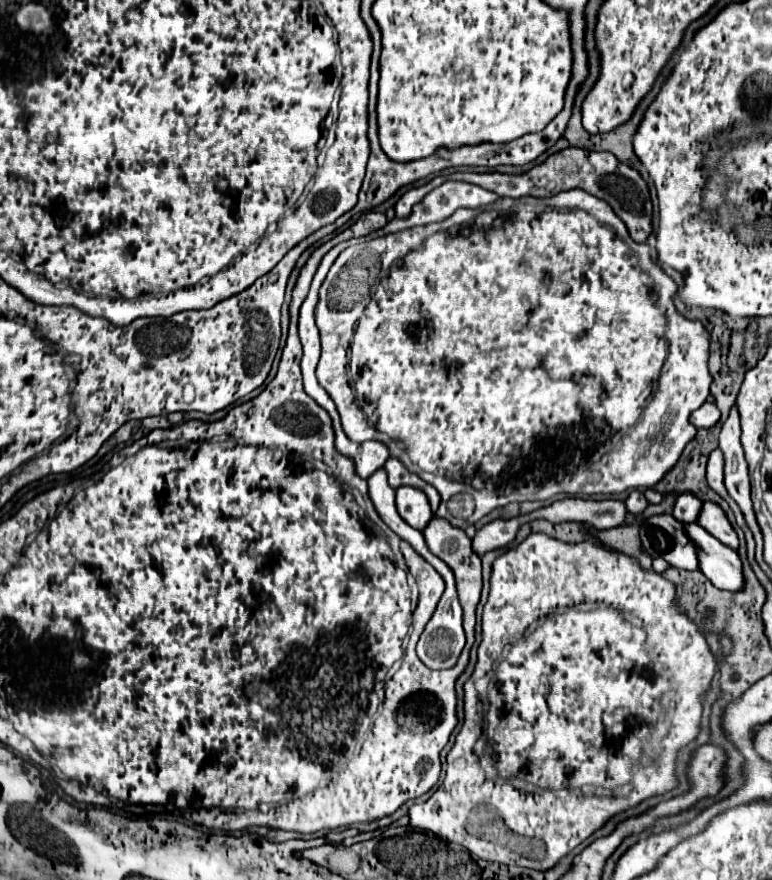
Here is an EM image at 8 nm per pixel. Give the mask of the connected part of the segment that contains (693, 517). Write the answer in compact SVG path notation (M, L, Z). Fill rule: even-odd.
M683 491L677 495L675 501L675 509L673 509L673 517L681 523L693 523L697 521L697 515L701 511L701 499L691 493L691 491Z

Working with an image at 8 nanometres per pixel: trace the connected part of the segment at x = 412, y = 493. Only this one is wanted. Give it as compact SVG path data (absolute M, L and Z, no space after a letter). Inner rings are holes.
M413 487L397 489L397 511L415 529L425 529L425 525L433 517L429 509L429 501L425 499L425 493Z

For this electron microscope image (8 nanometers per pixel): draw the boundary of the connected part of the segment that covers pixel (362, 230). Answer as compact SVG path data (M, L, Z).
M369 211L369 213L363 213L363 215L357 219L357 223L353 223L349 229L345 229L345 231L339 233L339 235L341 235L341 241L347 241L347 239L351 239L351 237L363 237L363 235L375 231L375 229L385 227L385 223L387 223L387 219L385 219L383 213L373 213L373 211Z

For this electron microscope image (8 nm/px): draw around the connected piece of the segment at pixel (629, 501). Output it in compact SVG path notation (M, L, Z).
M631 491L629 497L625 499L625 505L627 505L627 511L639 515L647 507L647 499L645 499L645 495L641 491Z

